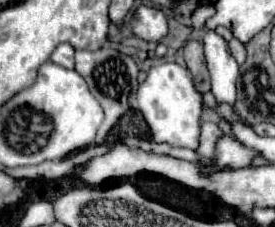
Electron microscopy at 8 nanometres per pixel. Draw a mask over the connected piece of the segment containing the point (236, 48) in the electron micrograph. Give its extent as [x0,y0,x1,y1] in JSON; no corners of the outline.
[228,39,246,65]

